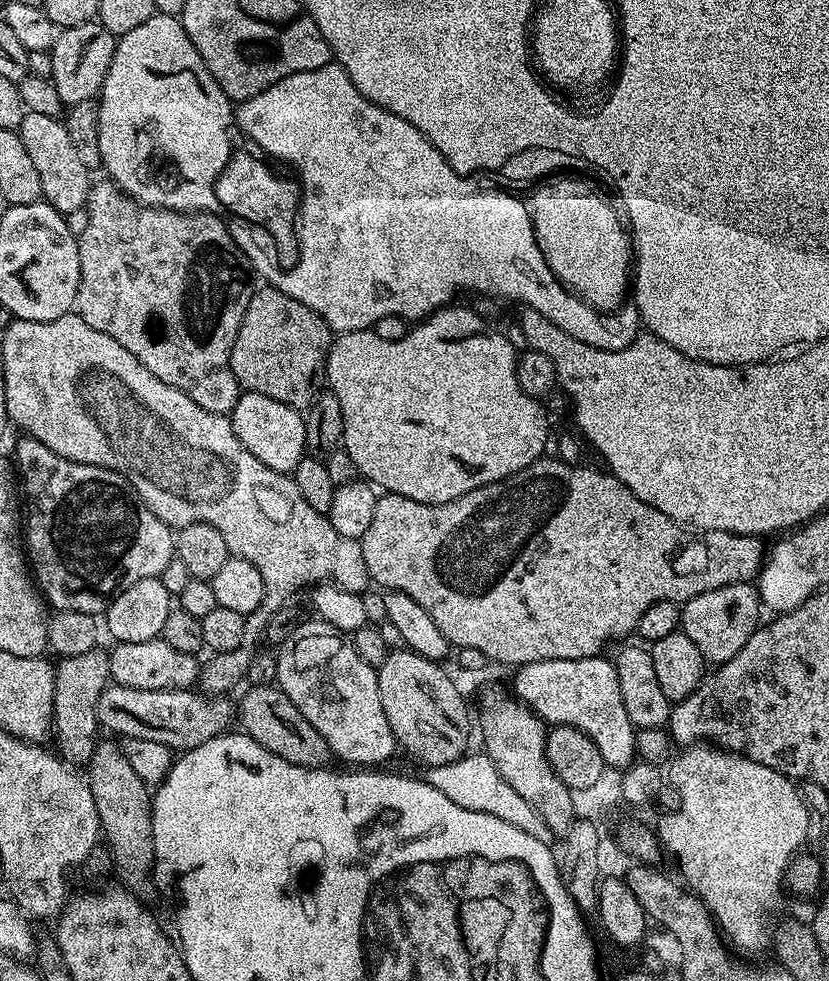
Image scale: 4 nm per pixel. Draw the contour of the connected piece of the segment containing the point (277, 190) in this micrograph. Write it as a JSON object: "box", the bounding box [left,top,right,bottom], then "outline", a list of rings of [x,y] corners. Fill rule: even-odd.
{"box":[215,148,300,270],"outline":[[[240,148],[233,151],[231,157],[227,160],[226,166],[223,167],[219,178],[216,179],[215,184],[215,196],[219,207],[223,208],[224,206],[234,215],[252,224],[263,226],[268,232],[278,254],[277,258],[274,258],[275,263],[277,267],[283,270],[294,267],[300,258],[299,235],[296,231],[300,193],[299,185],[293,179],[290,181],[284,178],[276,178],[264,163],[260,162],[250,153],[240,150]]]}

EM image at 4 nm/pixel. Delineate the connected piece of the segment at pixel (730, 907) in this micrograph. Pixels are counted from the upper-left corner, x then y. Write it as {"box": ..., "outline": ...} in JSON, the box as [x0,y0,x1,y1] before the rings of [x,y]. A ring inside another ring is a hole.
{"box":[658,742,810,948],"outline":[[[708,742],[689,744],[681,747],[679,751],[674,756],[676,773],[673,774],[672,780],[674,783],[680,784],[680,809],[661,818],[660,828],[658,827],[658,839],[667,851],[669,848],[676,855],[676,860],[680,863],[680,872],[684,875],[685,881],[683,880],[683,883],[695,895],[699,896],[700,901],[708,907],[708,911],[711,912],[712,918],[716,921],[721,933],[733,945],[736,943],[748,948],[751,944],[759,942],[760,935],[764,932],[764,915],[767,914],[768,907],[775,902],[776,895],[782,892],[786,866],[791,862],[793,856],[801,851],[803,844],[800,843],[808,836],[808,819],[810,819],[808,807],[804,804],[803,795],[798,791],[797,785],[789,777],[783,776],[778,770],[770,770],[770,766],[762,766],[750,758],[741,756],[738,752],[729,752]]]}

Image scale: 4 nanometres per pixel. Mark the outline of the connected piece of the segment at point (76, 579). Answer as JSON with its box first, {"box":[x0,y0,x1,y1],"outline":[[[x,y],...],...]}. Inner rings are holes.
{"box":[14,438,174,616],"outline":[[[20,438],[17,442],[14,464],[22,481],[23,495],[24,492],[28,495],[26,556],[43,599],[53,609],[61,612],[78,610],[96,616],[107,609],[108,598],[115,596],[120,589],[134,586],[134,582],[142,578],[159,578],[162,570],[174,559],[173,529],[140,503],[125,476],[108,468],[70,462],[31,438]]]}

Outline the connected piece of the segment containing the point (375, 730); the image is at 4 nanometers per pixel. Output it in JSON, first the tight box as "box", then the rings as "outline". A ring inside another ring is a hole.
{"box":[275,618,398,766],"outline":[[[319,618],[301,622],[278,645],[275,683],[298,706],[302,718],[326,738],[329,753],[349,760],[352,766],[380,766],[398,745],[386,722],[378,690],[377,669],[358,655],[355,646],[334,626]]]}

